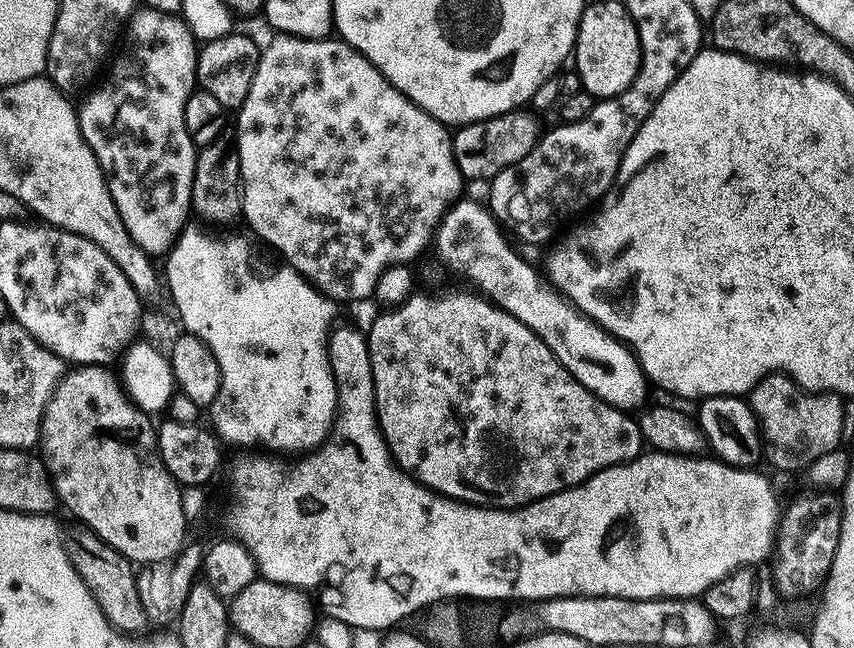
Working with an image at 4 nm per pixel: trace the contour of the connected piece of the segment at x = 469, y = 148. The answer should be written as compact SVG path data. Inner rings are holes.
M517 110L498 114L489 120L479 120L473 124L466 124L455 129L452 136L452 153L456 164L460 168L460 175L465 181L484 180L491 181L502 170L522 162L542 135L542 127L536 121L536 116L529 110Z

